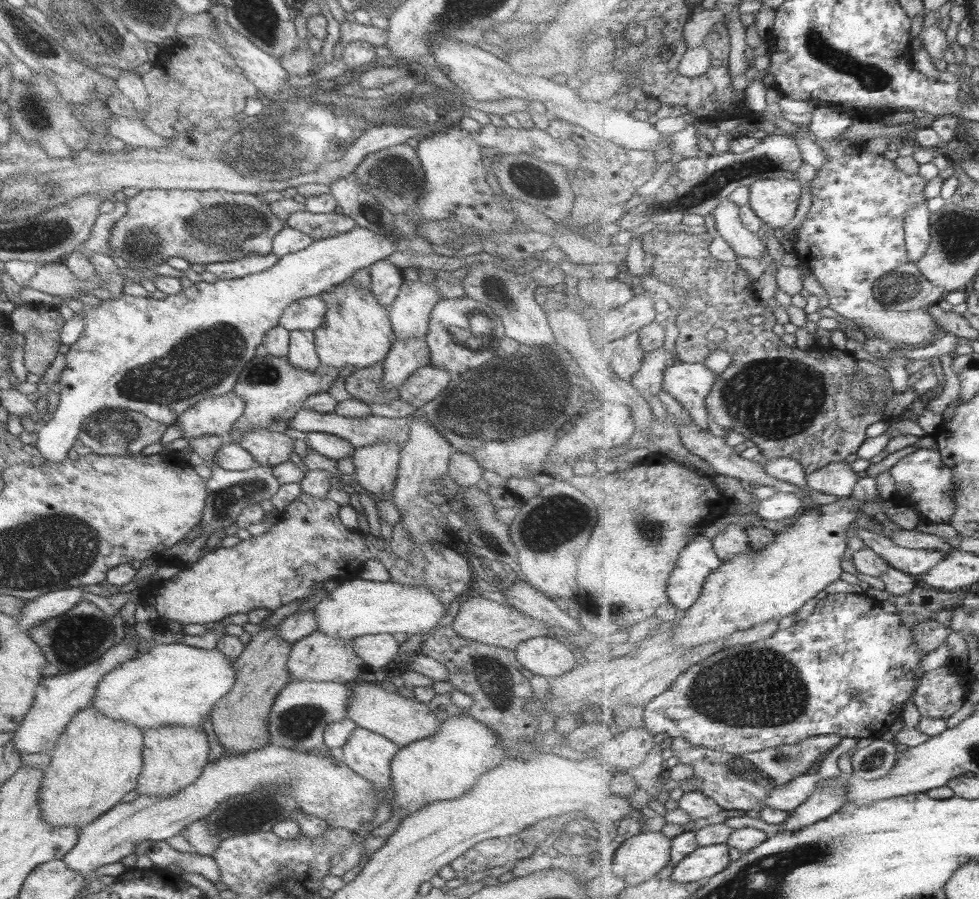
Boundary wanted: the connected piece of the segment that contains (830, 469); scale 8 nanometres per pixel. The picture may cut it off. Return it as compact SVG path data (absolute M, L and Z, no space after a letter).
M832 462L807 476L808 488L823 494L851 497L861 476L843 462Z

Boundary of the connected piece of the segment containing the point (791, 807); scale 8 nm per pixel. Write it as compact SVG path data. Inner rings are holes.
M817 773L799 776L789 784L777 786L763 803L767 808L793 813L817 791L821 781Z

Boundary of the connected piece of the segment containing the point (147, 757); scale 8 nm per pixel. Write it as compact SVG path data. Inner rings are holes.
M160 726L142 732L142 768L137 776L136 795L171 797L191 785L207 765L208 747L205 733L200 728Z

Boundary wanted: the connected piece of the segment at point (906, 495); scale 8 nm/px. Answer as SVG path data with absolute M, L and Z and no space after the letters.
M920 448L893 465L889 472L896 480L898 491L893 496L897 506L907 506L915 510L921 521L931 523L949 523L952 514L956 513L956 504L952 494L956 489L958 478L954 470L942 461L942 454L936 450Z

